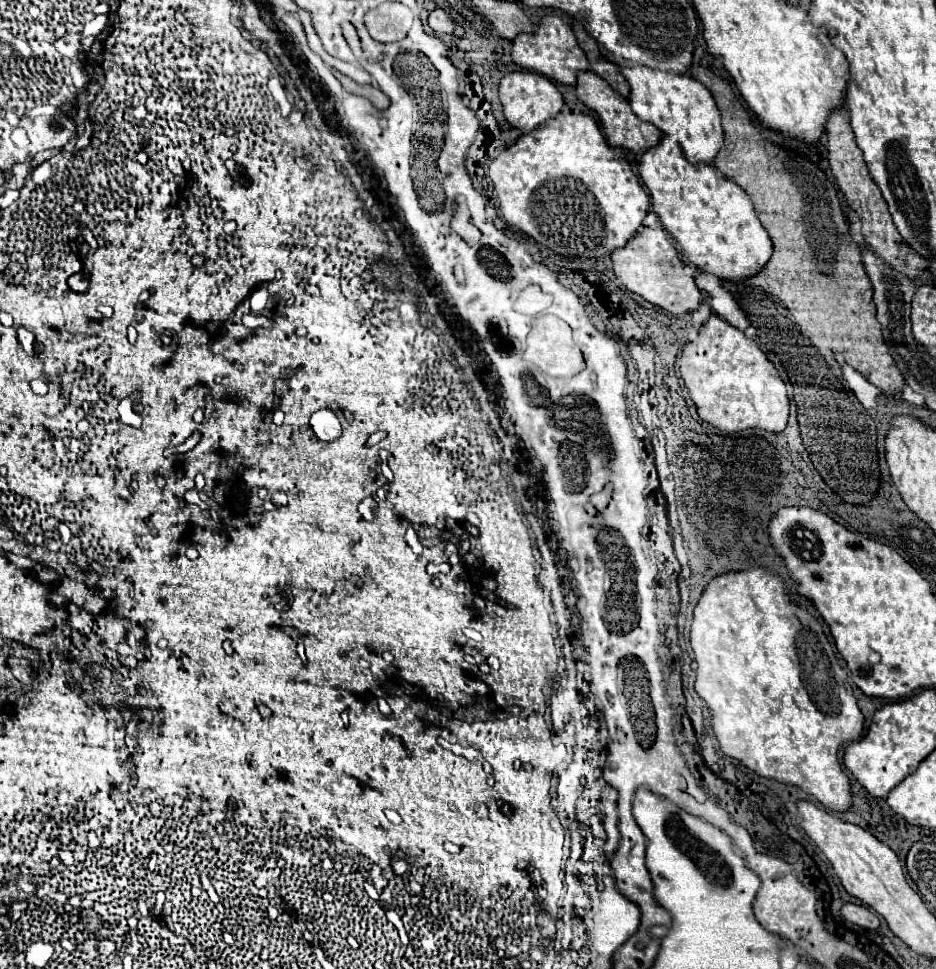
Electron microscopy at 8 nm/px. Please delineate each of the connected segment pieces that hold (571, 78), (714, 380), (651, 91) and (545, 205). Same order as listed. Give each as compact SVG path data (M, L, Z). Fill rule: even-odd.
M545 15L533 35L529 35L529 33L517 35L513 41L511 57L513 57L515 65L519 65L527 71L545 75L545 77L549 77L557 83L563 83L563 85L575 85L577 73L589 69L587 57L585 57L583 49L577 45L577 39L569 27L569 23L559 15Z
M711 315L699 329L697 339L683 347L679 373L701 421L727 433L751 427L783 433L787 427L789 399L779 371L753 339L717 315Z
M625 67L621 73L631 85L629 103L635 115L661 129L665 135L677 137L687 161L711 165L723 147L723 129L721 113L709 89L689 75L671 75L649 67Z
M559 113L539 129L519 137L491 161L487 177L499 199L503 219L563 257L603 257L623 247L649 211L649 195L625 161L623 149L609 147L597 121L585 113Z

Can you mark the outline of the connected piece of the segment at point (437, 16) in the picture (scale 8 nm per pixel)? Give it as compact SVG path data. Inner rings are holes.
M439 7L429 13L427 23L429 23L429 27L431 27L437 35L441 35L441 33L453 33L453 29L455 29L455 23L453 23L453 21L449 19L449 15L447 15L443 9L439 9Z

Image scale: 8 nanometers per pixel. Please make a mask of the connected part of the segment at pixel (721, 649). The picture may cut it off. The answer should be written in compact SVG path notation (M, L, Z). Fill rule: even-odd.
M753 567L753 569L743 571L743 573L725 573L725 575L713 579L709 583L709 587L705 589L705 593L699 599L699 605L695 607L689 643L691 643L691 649L695 653L695 663L697 663L695 691L707 703L707 707L711 711L711 729L713 729L713 735L717 737L717 741L719 741L719 747L721 747L723 755L741 761L747 769L751 769L753 773L757 773L761 777L799 787L801 791L813 795L823 807L827 807L831 811L841 811L841 813L849 811L851 809L851 781L849 781L847 775L843 775L843 767L839 763L839 753L847 743L861 737L861 733L863 733L863 713L857 707L857 701L853 697L853 689L845 687L847 685L847 673L845 673L845 669L841 665L841 659L837 655L837 647L833 643L833 637L829 635L829 627L821 619L821 615L813 607L803 605L793 595L787 595L783 591L783 581L777 575L771 575L763 567Z

